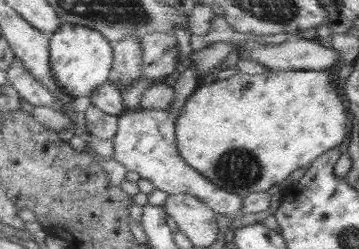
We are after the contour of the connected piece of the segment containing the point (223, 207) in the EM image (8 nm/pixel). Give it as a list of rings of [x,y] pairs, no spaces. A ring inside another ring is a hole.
[[[193,60],[190,61],[188,70],[181,74],[174,88],[176,90],[175,102],[171,109],[138,109],[128,112],[119,117],[119,127],[114,137],[117,151],[117,162],[121,163],[126,170],[137,172],[141,178],[149,180],[156,189],[162,190],[169,195],[178,193],[190,193],[200,198],[216,214],[225,214],[232,218],[242,216],[244,198],[234,191],[224,190],[217,183],[212,182],[206,175],[190,166],[190,163],[182,157],[178,147],[177,122],[178,116],[190,96],[194,95],[198,82],[196,82],[196,68]]]

